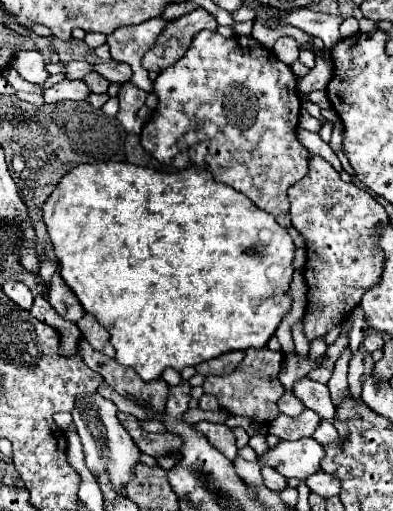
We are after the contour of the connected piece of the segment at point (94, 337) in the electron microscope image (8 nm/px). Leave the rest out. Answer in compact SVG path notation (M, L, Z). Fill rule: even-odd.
M87 313L87 315L77 323L77 327L81 329L83 337L87 339L87 343L89 343L95 351L105 353L107 357L115 357L115 349L109 345L107 329L103 329L103 327L97 323L97 319L95 319L93 315Z

